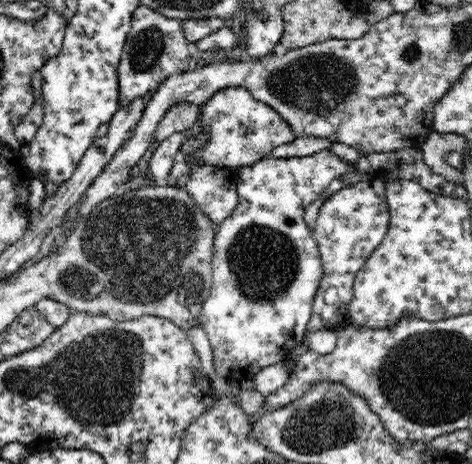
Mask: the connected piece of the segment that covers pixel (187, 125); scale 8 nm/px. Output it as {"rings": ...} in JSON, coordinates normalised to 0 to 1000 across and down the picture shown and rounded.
{"rings":[[[388,220],[350,241],[345,256],[335,265],[326,282],[322,304],[345,304],[364,287],[407,284],[413,261],[419,259],[422,233],[426,226]]]}

